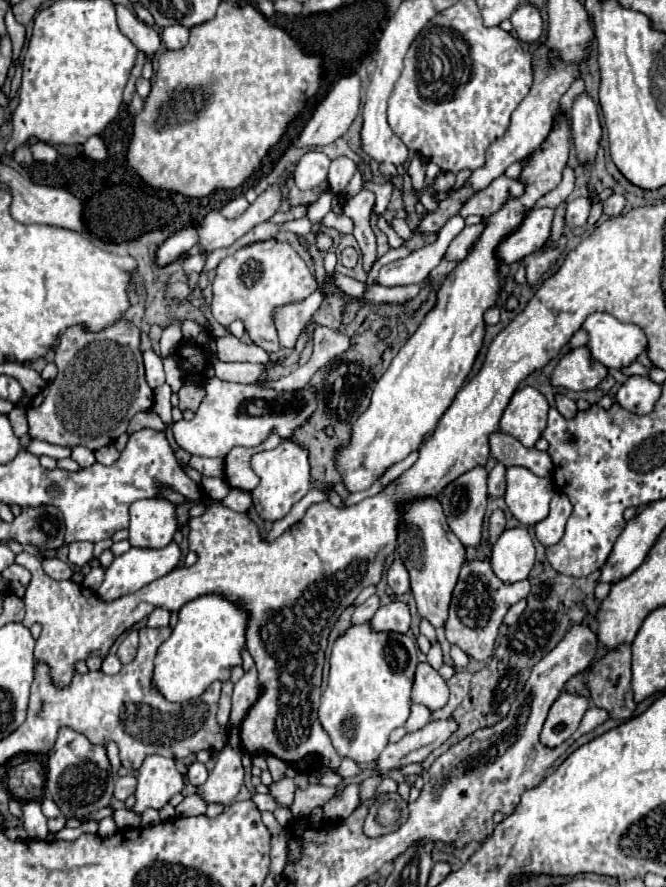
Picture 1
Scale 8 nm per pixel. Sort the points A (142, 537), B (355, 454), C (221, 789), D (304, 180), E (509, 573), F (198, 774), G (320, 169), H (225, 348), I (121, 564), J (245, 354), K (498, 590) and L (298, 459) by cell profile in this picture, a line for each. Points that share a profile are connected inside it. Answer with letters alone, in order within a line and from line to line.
A
B
C
D G
E
F
H J
I
K
L

